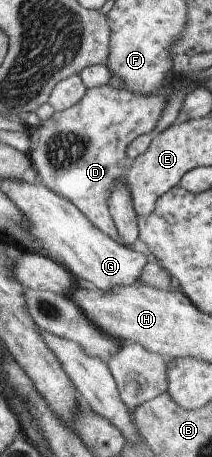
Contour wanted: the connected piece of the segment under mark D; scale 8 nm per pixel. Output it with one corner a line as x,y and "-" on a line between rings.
108,83
85,90
81,99
69,109
54,110
53,114
43,120
39,127
30,133
32,150
28,153
30,165
35,169
42,184
54,194
71,202
101,233
119,242
119,236
108,212
107,200
114,184
125,175
129,159
125,157
125,147
142,133
152,133
157,118
163,109
165,98
162,95
139,96
123,88
111,87

